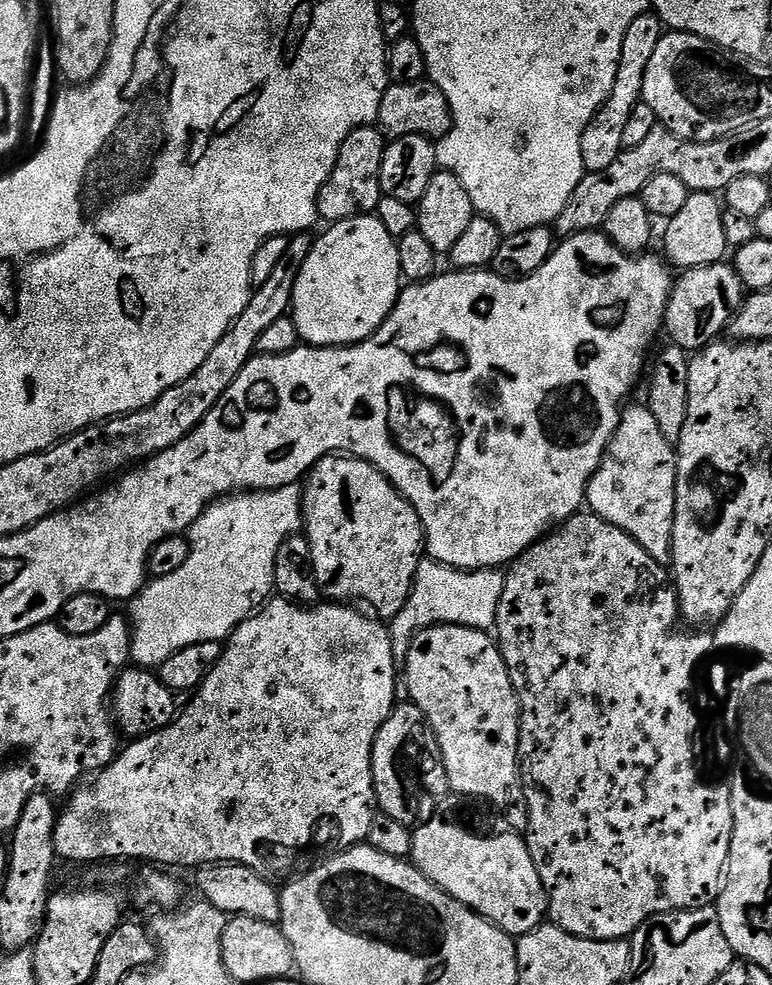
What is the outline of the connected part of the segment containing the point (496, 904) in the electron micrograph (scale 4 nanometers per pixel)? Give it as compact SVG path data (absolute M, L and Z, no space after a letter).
M425 819L413 831L410 860L425 878L433 880L446 894L450 894L485 920L491 920L513 937L522 937L539 924L545 923L548 894L544 891L542 878L534 866L534 858L530 858L530 850L520 848L520 840L472 840L472 836L464 836L464 832L448 828L448 824L432 824Z

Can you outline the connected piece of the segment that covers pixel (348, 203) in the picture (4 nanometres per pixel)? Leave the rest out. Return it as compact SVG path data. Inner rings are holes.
M376 126L354 130L350 134L350 138L346 138L346 142L342 142L338 162L334 166L332 177L324 184L318 202L321 221L334 225L355 216L375 213L382 195L380 175L382 174L382 158L384 157L385 147L385 133Z

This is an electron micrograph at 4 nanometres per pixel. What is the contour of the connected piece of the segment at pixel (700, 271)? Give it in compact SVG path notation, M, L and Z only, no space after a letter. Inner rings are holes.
M721 262L710 266L689 268L679 273L673 283L670 302L664 315L664 328L668 340L689 354L719 341L731 325L733 317L743 307L746 289L731 263Z

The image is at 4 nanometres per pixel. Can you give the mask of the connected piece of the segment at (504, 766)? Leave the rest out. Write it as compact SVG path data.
M439 624L417 632L411 644L406 649L408 661L403 661L402 676L408 679L408 692L411 703L416 704L422 714L426 714L428 725L436 735L440 747L440 757L444 760L444 769L448 775L447 787L453 793L461 796L475 796L477 800L486 800L490 804L497 804L504 809L515 809L516 803L524 800L524 786L520 778L520 699L514 690L514 682L510 682L510 670L500 653L500 645L487 631L478 628L467 628L457 624Z

